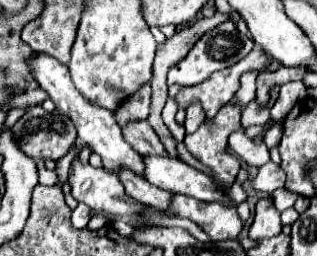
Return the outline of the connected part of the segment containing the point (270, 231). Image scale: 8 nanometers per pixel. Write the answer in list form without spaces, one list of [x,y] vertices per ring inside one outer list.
[[[259,200],[255,208],[255,218],[249,228],[249,238],[261,240],[261,238],[273,238],[281,232],[281,220],[279,212],[275,210],[271,200]]]

